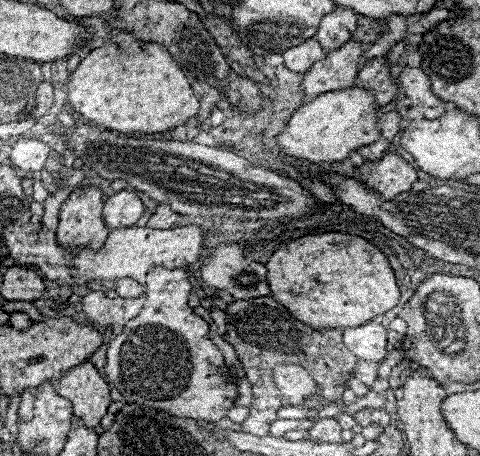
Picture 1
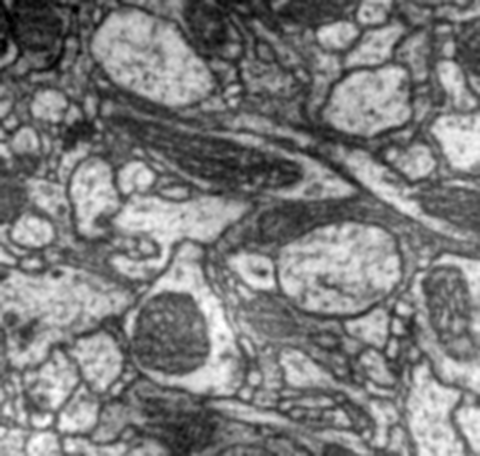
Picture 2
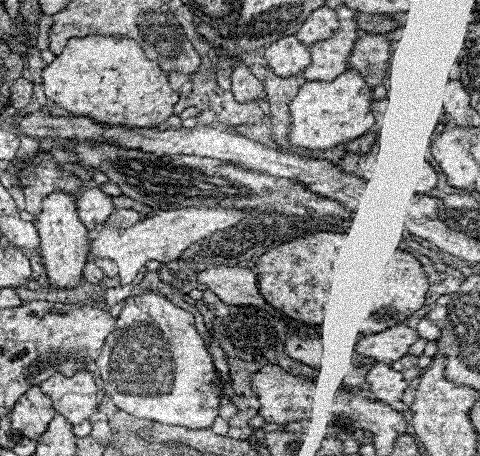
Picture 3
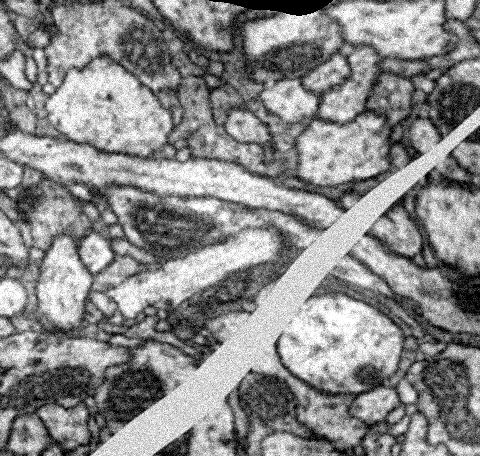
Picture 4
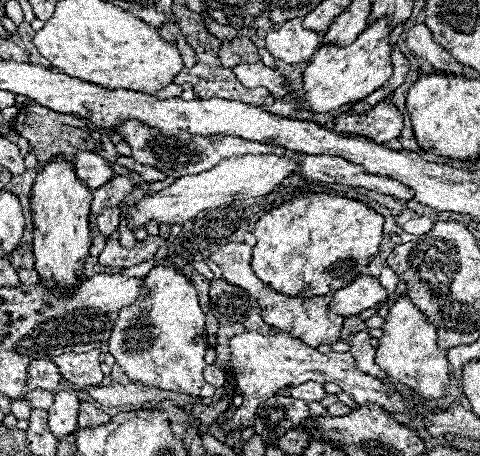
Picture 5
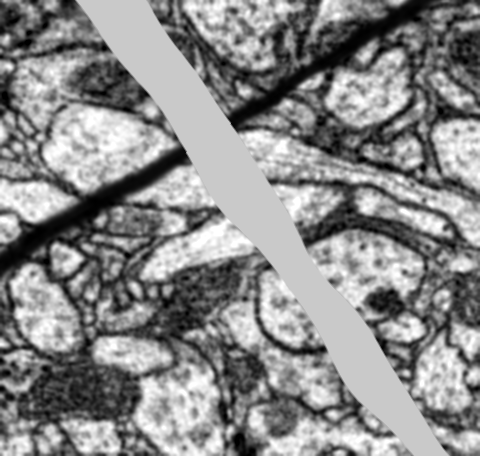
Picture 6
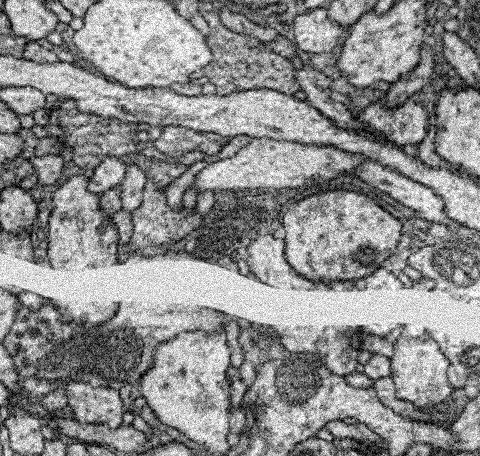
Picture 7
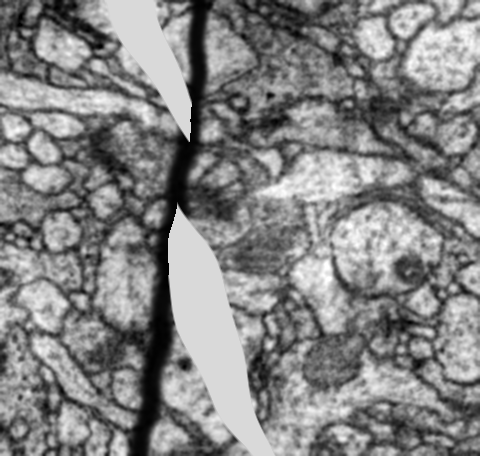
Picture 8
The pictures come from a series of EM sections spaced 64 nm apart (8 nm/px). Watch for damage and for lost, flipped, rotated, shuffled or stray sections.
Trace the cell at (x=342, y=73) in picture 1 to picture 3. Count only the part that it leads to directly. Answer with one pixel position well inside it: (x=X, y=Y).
(x=328, y=59)

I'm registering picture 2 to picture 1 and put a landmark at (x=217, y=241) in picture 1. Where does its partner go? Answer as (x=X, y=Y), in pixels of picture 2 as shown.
(x=235, y=221)

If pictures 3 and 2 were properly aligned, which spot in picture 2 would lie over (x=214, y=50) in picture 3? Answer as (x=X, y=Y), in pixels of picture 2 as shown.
(x=257, y=28)

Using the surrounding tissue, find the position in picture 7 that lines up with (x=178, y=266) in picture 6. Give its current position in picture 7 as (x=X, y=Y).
(x=219, y=188)

